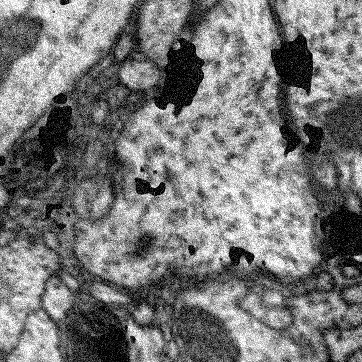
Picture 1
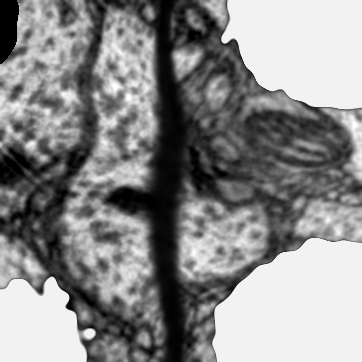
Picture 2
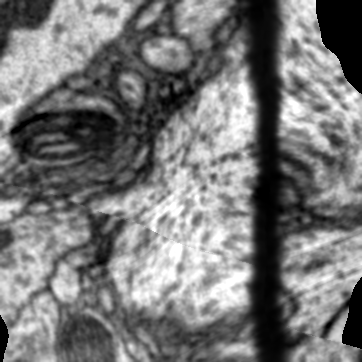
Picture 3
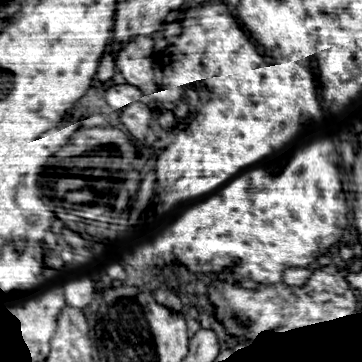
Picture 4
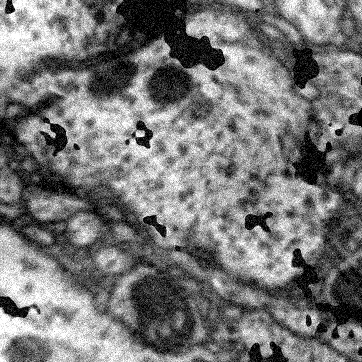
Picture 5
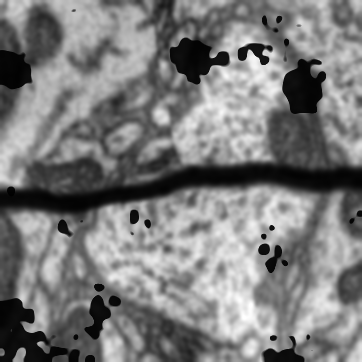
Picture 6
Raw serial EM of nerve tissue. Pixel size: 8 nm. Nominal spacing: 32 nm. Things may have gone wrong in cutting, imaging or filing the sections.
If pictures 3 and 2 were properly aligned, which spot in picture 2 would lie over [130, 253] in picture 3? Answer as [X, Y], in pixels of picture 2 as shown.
[242, 242]

